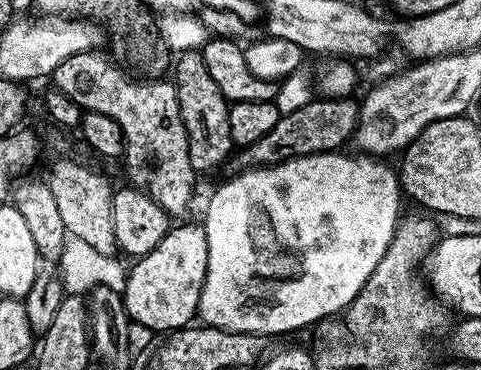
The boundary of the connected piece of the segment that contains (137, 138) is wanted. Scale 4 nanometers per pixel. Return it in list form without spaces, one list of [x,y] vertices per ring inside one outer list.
[[[94,50],[83,54],[71,54],[67,62],[59,62],[53,71],[51,80],[67,98],[74,100],[85,112],[107,114],[121,127],[121,134],[125,137],[123,161],[129,171],[128,183],[134,188],[145,192],[170,217],[181,218],[193,200],[193,179],[195,173],[191,166],[189,147],[187,146],[187,130],[183,126],[183,118],[179,114],[179,94],[176,84],[165,78],[136,78],[132,80],[123,69],[117,68],[113,60],[104,56],[104,51]]]

